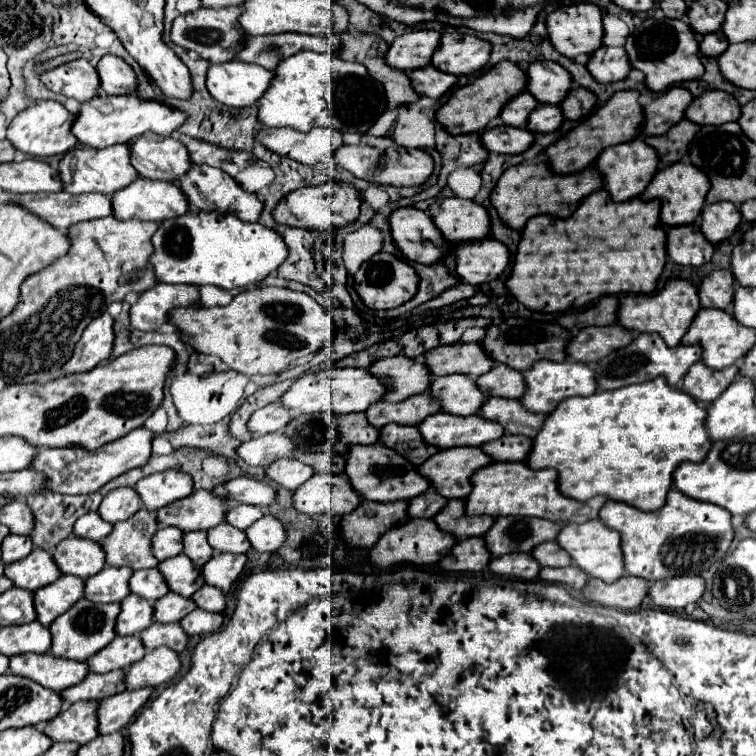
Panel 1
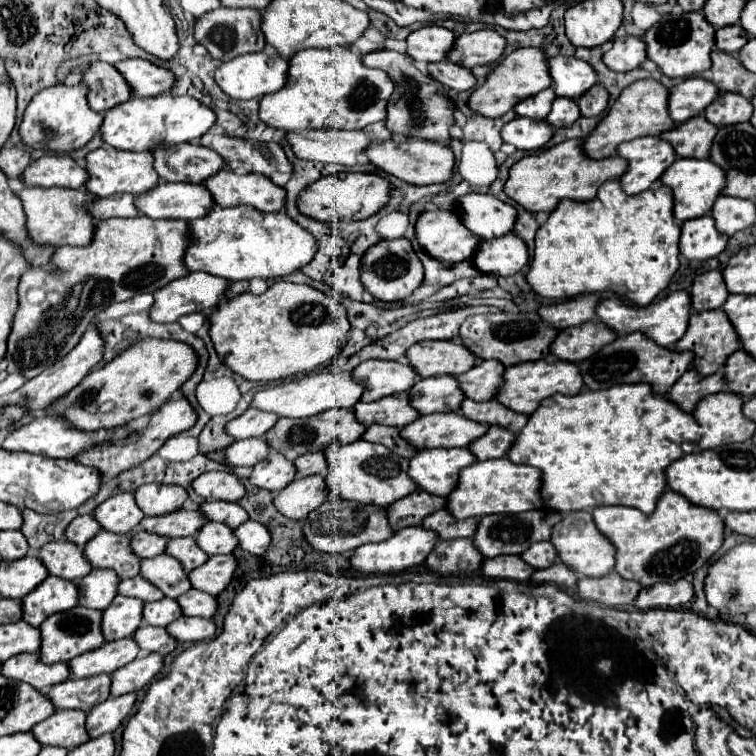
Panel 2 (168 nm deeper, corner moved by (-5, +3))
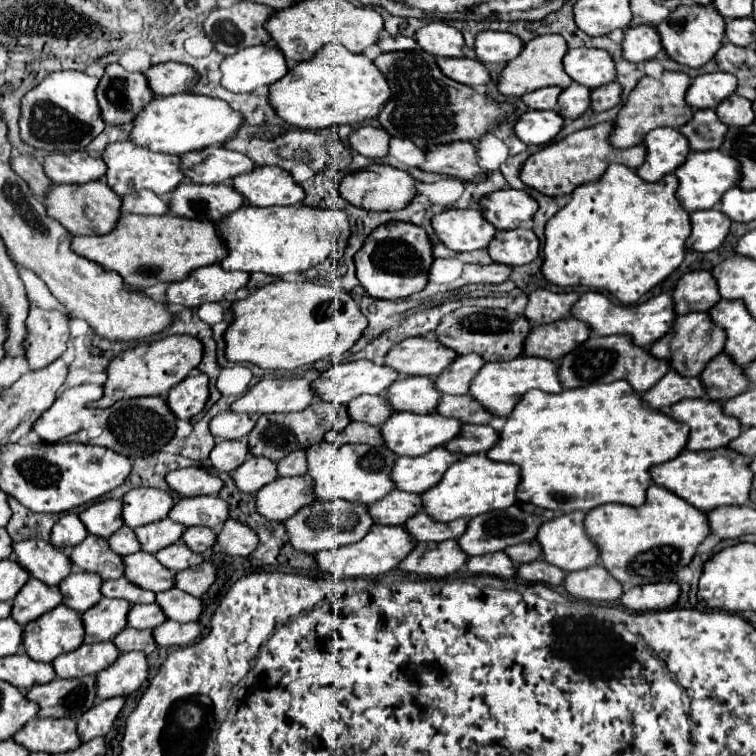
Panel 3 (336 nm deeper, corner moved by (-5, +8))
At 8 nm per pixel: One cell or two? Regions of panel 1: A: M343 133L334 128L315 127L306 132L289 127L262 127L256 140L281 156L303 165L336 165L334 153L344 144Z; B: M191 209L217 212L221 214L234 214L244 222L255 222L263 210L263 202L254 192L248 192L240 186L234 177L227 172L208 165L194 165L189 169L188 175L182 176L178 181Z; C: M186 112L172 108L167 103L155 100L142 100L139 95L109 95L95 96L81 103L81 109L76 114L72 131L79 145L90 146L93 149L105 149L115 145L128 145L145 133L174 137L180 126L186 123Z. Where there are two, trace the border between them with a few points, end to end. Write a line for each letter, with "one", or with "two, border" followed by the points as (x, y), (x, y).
A: one
B: one
C: one

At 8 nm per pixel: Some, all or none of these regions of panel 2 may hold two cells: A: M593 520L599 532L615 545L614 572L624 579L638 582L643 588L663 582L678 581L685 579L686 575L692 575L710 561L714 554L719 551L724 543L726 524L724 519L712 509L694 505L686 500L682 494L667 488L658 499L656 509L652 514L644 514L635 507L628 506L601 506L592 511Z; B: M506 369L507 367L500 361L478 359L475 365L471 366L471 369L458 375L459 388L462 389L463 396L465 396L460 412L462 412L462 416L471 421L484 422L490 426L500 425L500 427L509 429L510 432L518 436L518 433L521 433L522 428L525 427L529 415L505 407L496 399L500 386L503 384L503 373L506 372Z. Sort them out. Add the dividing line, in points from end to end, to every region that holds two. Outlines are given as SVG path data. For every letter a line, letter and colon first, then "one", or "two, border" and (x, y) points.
A: one
B: two, border (465, 398), (479, 401), (488, 400), (492, 397), (495, 398)

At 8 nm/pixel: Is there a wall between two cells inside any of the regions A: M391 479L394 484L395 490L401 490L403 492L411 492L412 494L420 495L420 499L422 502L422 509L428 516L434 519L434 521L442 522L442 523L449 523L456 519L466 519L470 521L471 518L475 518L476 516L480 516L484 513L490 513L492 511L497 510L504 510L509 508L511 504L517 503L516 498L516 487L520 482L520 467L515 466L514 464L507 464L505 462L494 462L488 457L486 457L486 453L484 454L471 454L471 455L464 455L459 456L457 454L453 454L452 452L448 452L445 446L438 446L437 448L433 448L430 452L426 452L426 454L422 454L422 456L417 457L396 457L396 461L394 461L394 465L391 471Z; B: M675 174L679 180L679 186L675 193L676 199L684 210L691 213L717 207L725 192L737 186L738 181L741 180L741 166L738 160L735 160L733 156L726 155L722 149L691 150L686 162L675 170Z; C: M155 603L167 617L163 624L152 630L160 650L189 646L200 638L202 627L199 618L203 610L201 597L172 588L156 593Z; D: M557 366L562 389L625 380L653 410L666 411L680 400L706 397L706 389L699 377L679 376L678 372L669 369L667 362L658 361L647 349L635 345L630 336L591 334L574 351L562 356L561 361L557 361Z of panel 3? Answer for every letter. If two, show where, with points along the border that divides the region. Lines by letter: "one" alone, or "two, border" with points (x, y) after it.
A: two, border (460, 456), (443, 473), (441, 479), (435, 485), (418, 494)
B: one
C: two, border (167, 619), (180, 622), (198, 621)
D: two, border (669, 369), (654, 385), (641, 395)

